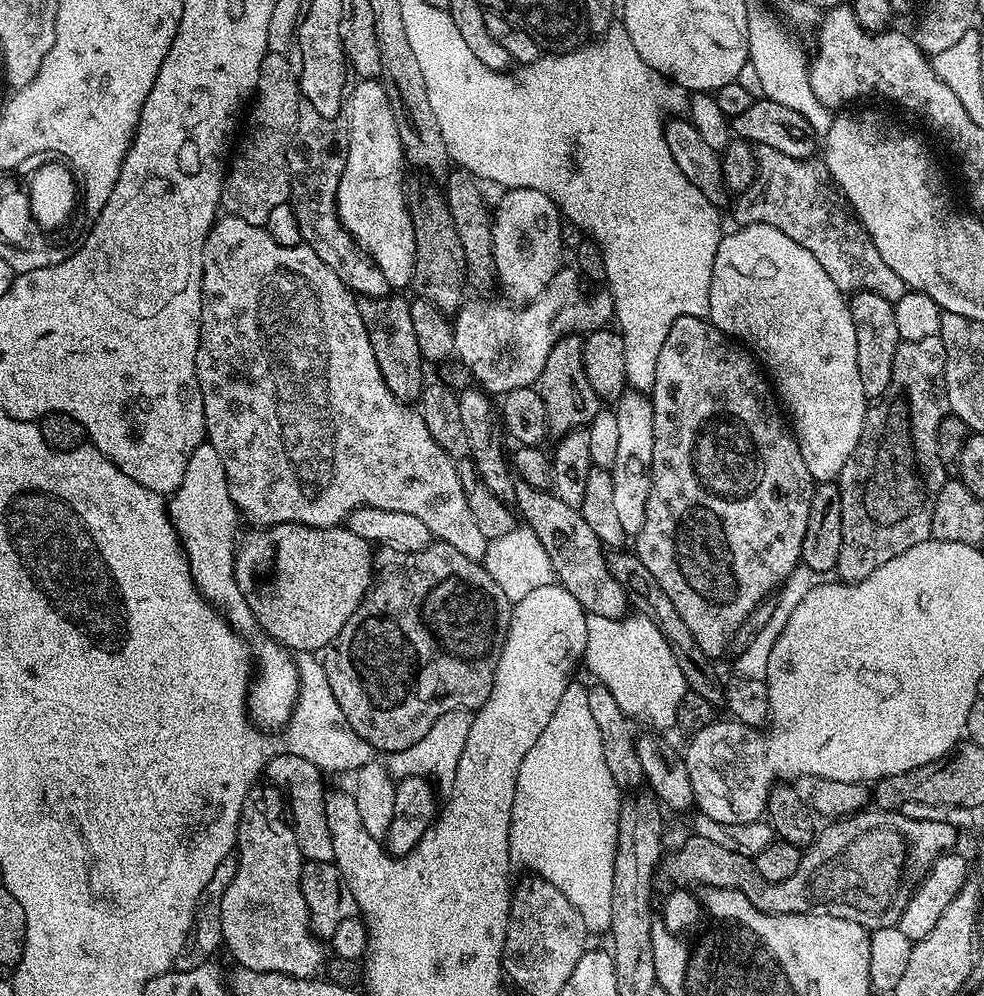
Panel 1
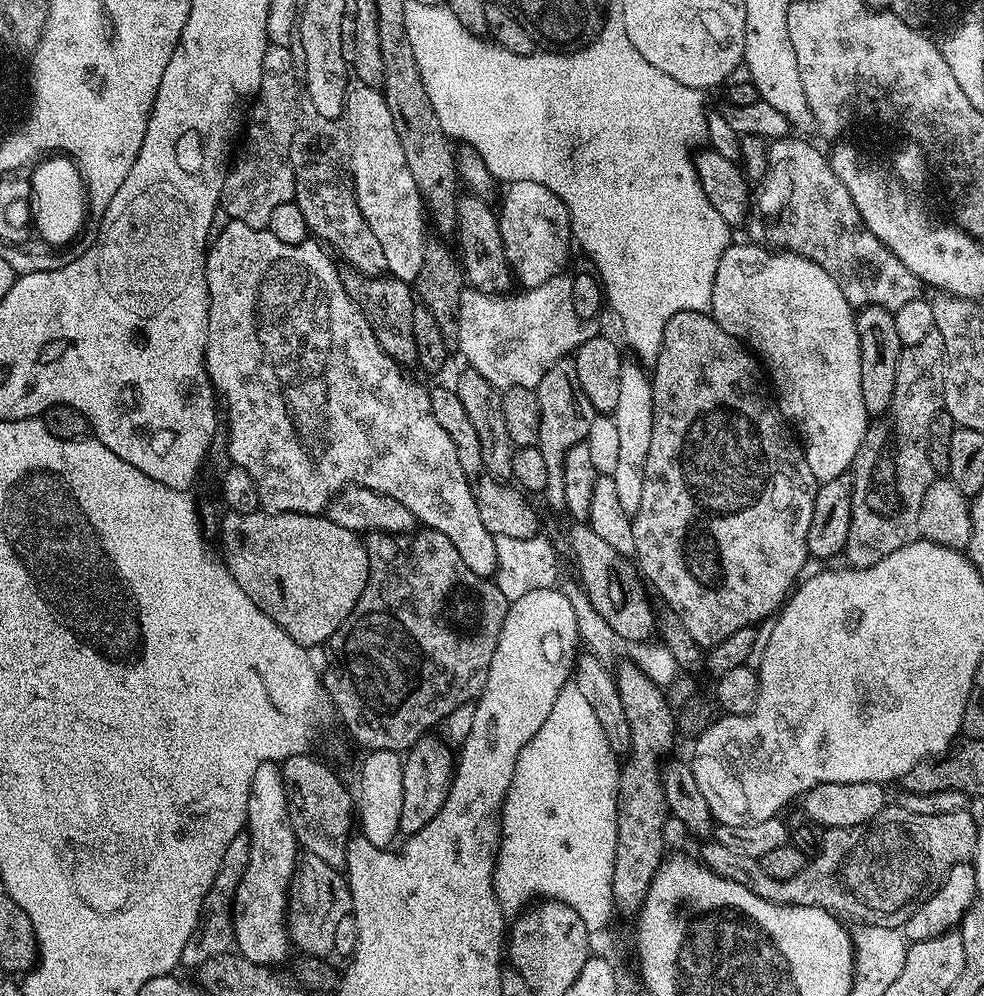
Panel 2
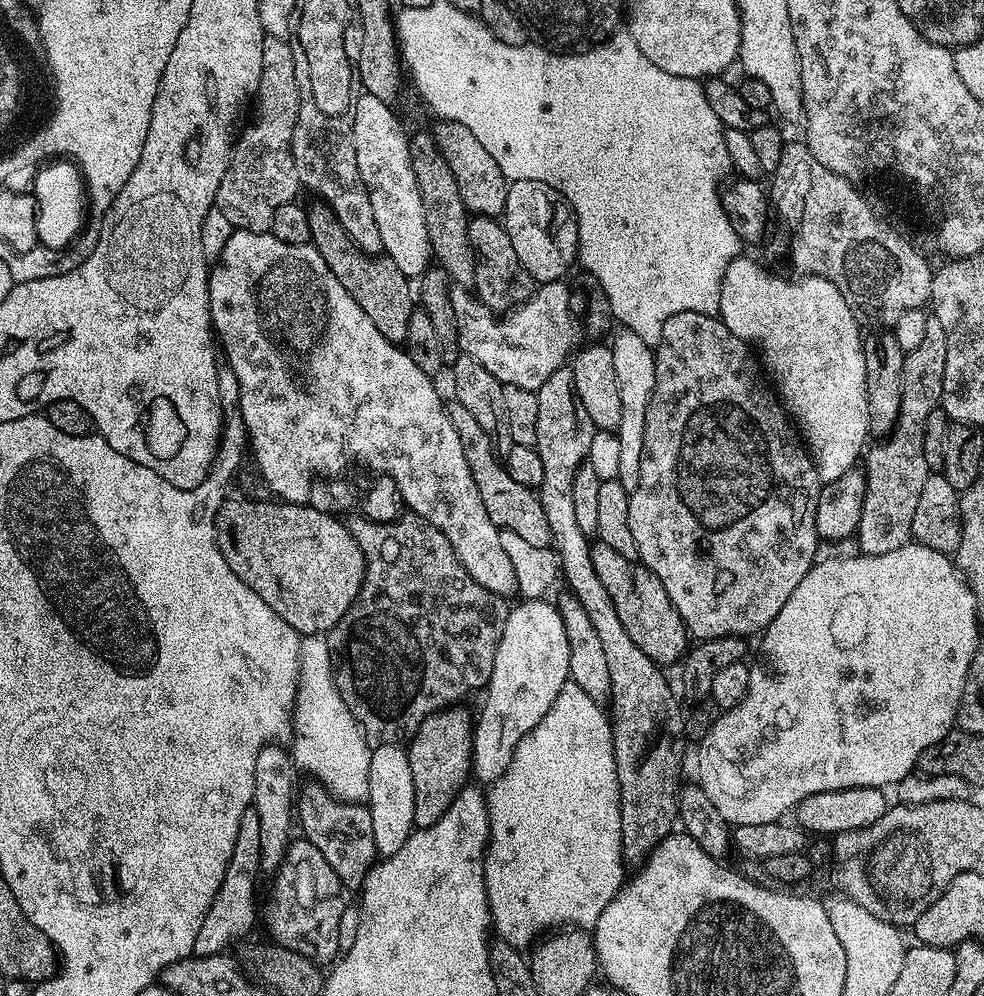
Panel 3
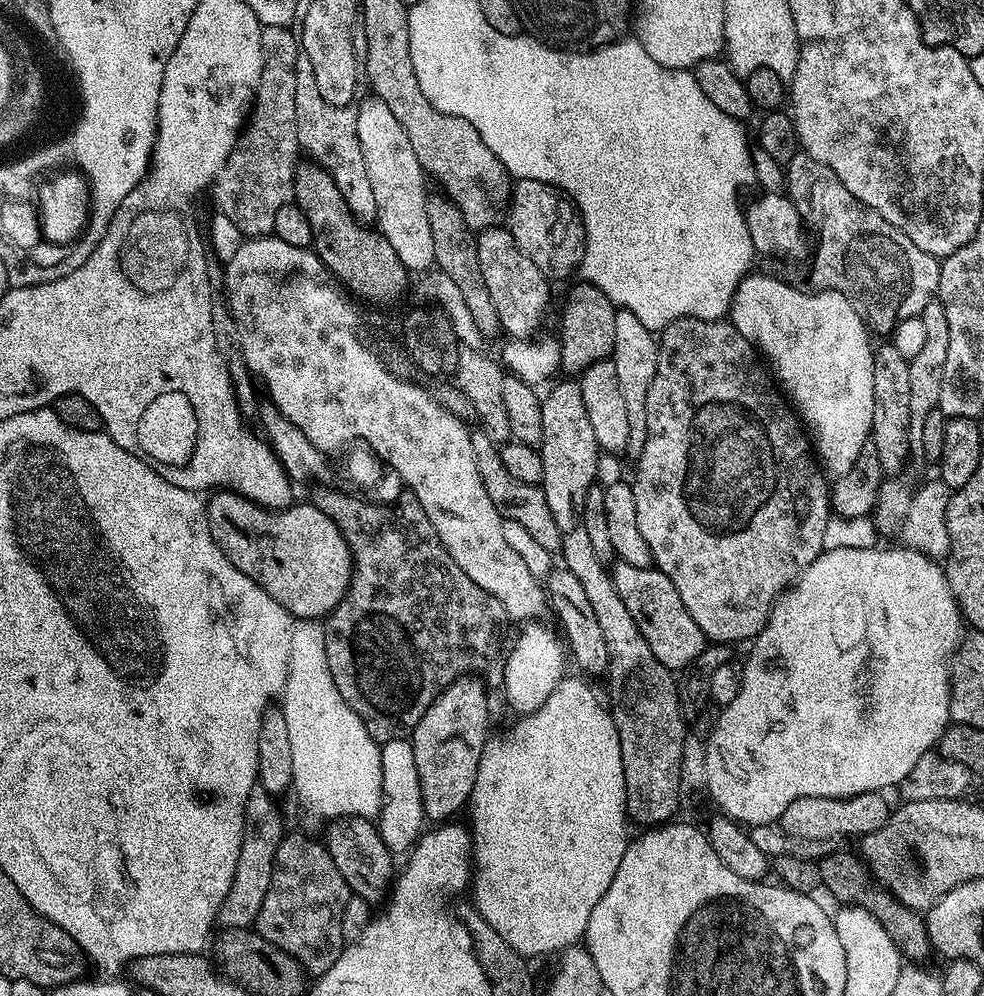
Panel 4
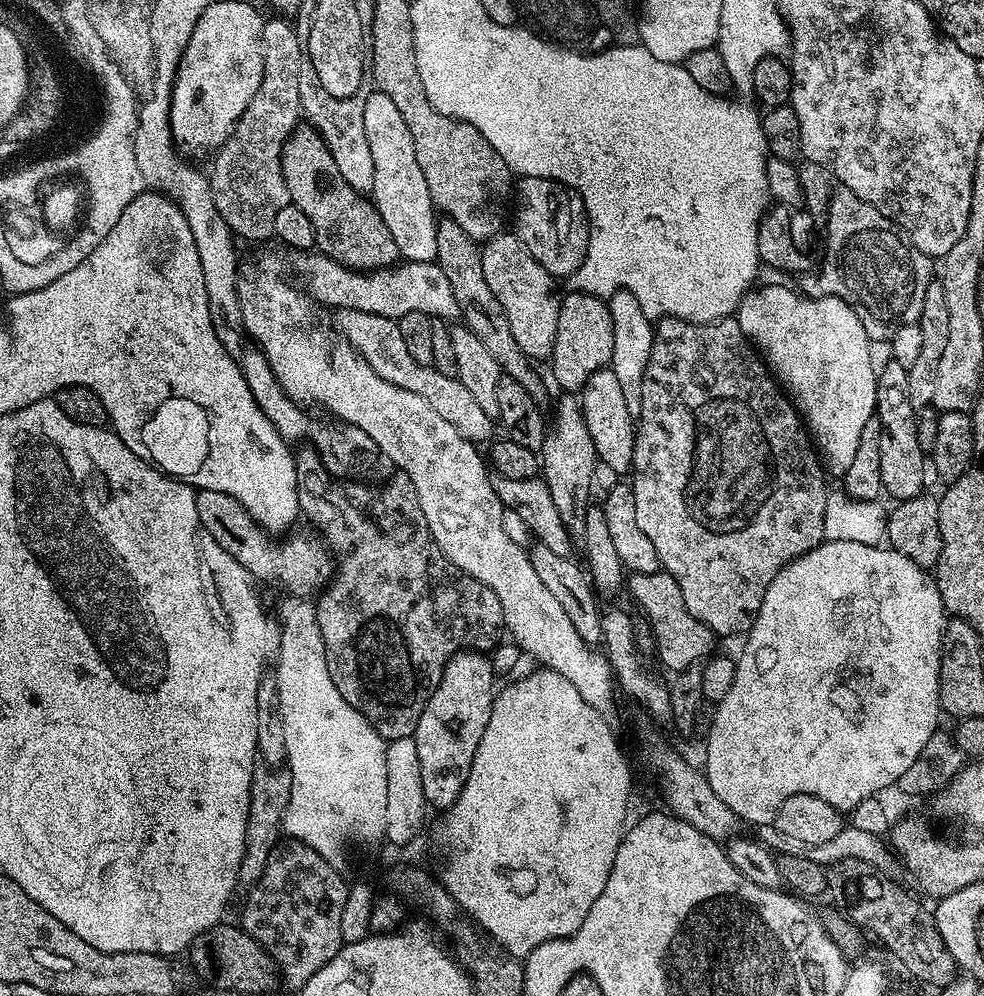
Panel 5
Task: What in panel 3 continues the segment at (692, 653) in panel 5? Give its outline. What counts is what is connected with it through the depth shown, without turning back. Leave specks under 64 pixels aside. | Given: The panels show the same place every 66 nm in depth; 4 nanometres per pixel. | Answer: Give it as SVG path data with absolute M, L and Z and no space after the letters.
M599 542L592 544L592 557L594 558L594 571L598 573L598 579L602 581L602 586L606 586L606 594L610 594L610 602L614 602L614 610L618 610L618 618L622 621L622 626L626 626L626 634L630 634L630 639L656 664L669 666L685 659L690 648L690 637L688 627L682 622L678 610L674 608L674 602L670 600L670 594L666 594L666 586L658 582L658 578L645 564L641 564L639 559L631 560L622 558L618 550L613 550L611 546L606 546Z

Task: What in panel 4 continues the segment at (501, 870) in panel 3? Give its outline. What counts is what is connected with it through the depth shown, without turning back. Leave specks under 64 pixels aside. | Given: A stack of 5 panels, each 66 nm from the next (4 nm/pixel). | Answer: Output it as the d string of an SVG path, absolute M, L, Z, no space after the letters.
M565 678L565 679L563 679L563 680L561 680L561 682L560 682L560 685L559 685L559 686L557 686L557 688L555 688L555 690L553 690L553 692L552 692L552 693L551 693L551 694L550 694L550 698L546 698L546 702L545 702L545 703L544 703L544 705L543 705L543 706L542 706L542 707L541 707L541 708L539 708L539 710L537 710L537 711L536 711L536 712L530 712L530 713L527 713L527 714L524 714L524 715L521 715L521 716L520 716L520 717L519 717L519 719L517 719L517 720L520 720L520 721L518 721L518 722L517 722L517 724L516 724L516 725L514 725L514 726L513 726L513 728L512 728L512 729L510 729L510 730L509 730L509 732L508 732L508 733L506 733L506 734L505 734L505 736L504 736L504 741L502 741L502 742L501 742L501 744L495 744L495 742L492 742L492 743L489 743L489 744L488 744L488 745L487 745L487 747L485 747L485 750L484 750L484 753L483 753L483 754L482 754L482 758L481 758L481 759L480 759L480 765L479 765L479 766L478 766L478 778L477 778L477 779L476 779L476 781L475 781L475 782L474 782L474 790L473 790L473 791L472 791L472 798L471 798L471 801L470 801L470 809L471 809L471 808L472 808L472 824L471 824L471 823L470 823L470 831L471 831L471 834L472 834L472 859L473 859L473 861L474 861L474 871L473 871L473 873L472 873L472 882L471 882L471 885L470 885L470 900L471 900L471 903L472 903L472 904L473 904L473 905L474 905L474 907L475 907L475 908L477 908L477 909L478 909L478 911L479 911L479 912L480 912L480 913L481 913L481 914L482 914L482 918L486 918L486 922L490 922L490 926L494 926L494 930L498 930L498 934L502 934L502 938L506 938L506 942L510 942L510 946L511 946L511 947L512 947L512 948L513 948L513 949L514 949L514 951L515 951L515 952L516 952L516 953L517 953L517 954L519 954L519 956L523 956L523 957L525 957L525 958L533 958L533 957L532 957L532 956L544 956L544 955L546 955L546 954L547 954L547 952L553 952L553 954L559 954L559 953L561 953L561 952L563 952L563 951L564 951L564 949L565 949L565 948L570 948L570 947L573 947L573 945L575 945L575 944L576 944L576 943L577 943L577 941L579 941L579 940L580 940L580 939L581 939L581 937L583 937L583 935L584 935L584 931L585 931L585 930L586 930L586 926L587 926L587 925L588 925L588 923L589 923L589 922L590 922L590 914L591 914L591 913L592 913L592 911L593 911L593 910L594 910L594 906L598 906L598 898L602 898L602 894L606 894L606 890L607 890L607 889L608 889L608 887L609 887L609 886L610 886L610 882L614 882L614 874L618 874L618 866L619 866L619 865L620 865L620 863L621 863L621 862L622 862L622 854L626 854L626 850L627 850L627 849L628 849L628 846L629 846L629 843L630 843L630 835L629 835L629 836L628 836L628 828L629 828L629 829L630 829L630 821L629 821L629 818L628 818L628 807L626 807L626 805L625 805L625 804L624 804L624 803L625 803L625 802L626 802L626 778L625 778L625 777L624 777L624 775L622 775L622 750L621 750L621 749L620 749L620 743L619 743L619 742L618 742L618 730L617 730L617 729L616 729L616 724L615 724L615 723L614 723L614 721L613 721L613 720L612 720L612 714L611 714L611 711L609 711L609 709L608 709L608 708L607 708L607 707L605 707L605 705L604 705L604 708L603 708L603 706L602 706L602 705L600 705L600 700L599 700L599 698L598 698L598 697L596 697L596 696L595 696L595 694L594 694L594 693L592 693L592 688L591 688L591 686L590 686L590 685L588 685L588 684L583 684L583 682L582 682L582 681L580 681L580 680L571 680L571 678Z

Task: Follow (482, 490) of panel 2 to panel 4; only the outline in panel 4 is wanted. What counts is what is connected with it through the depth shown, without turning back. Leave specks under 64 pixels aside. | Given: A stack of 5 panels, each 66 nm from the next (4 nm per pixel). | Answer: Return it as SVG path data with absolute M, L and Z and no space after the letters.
M483 430L472 432L472 445L482 486L486 486L486 494L490 494L490 502L494 502L501 517L505 520L514 519L543 549L553 554L559 553L562 540L558 538L558 526L554 523L554 516L550 514L550 506L546 506L543 488L538 484L527 484L518 482L518 478L510 478L510 474L506 474L506 466L502 466L500 461L497 441L491 440Z

